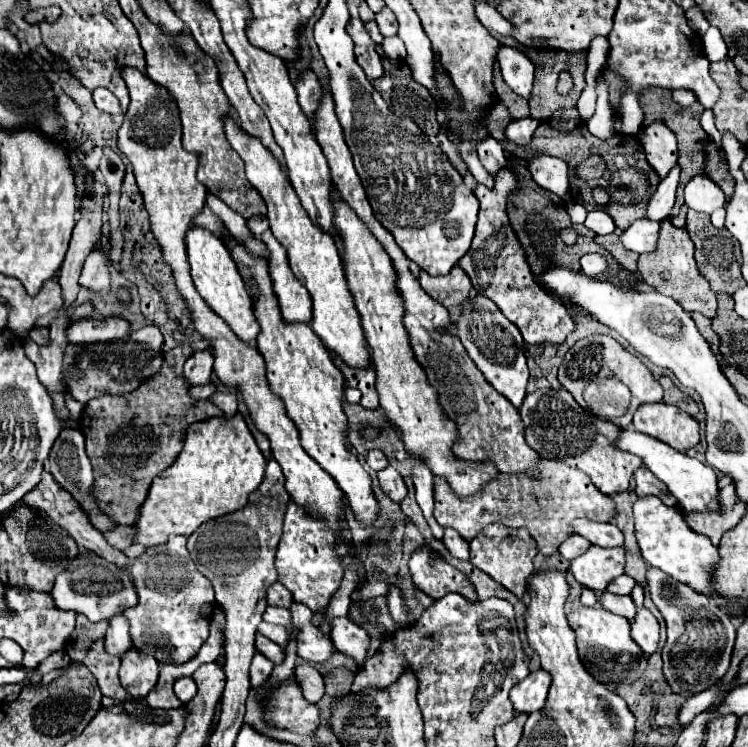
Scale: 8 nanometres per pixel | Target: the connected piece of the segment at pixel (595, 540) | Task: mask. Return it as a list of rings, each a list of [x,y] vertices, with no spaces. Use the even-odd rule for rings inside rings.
[[[577,518],[571,522],[575,534],[587,538],[591,544],[597,546],[623,546],[623,534],[613,522],[591,522]]]

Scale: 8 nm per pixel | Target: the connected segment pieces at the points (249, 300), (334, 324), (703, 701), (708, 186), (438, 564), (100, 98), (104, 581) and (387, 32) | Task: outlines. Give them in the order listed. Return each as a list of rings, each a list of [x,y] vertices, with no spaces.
[[[193,226],[187,232],[185,240],[187,240],[191,276],[193,276],[197,292],[207,302],[207,306],[229,324],[229,328],[235,332],[235,336],[239,340],[243,340],[249,346],[255,346],[255,340],[261,332],[259,322],[255,318],[255,296],[249,294],[245,280],[239,272],[239,266],[233,260],[229,248],[225,246],[225,242],[219,236],[211,234],[209,230],[197,228],[197,226]]]
[[[225,116],[223,122],[225,122],[225,134],[227,134],[229,144],[245,162],[245,172],[247,172],[249,182],[263,196],[263,200],[267,204],[267,218],[271,222],[273,236],[285,246],[293,274],[313,296],[313,322],[311,322],[313,332],[347,366],[369,368],[371,352],[369,352],[365,332],[361,326],[361,316],[359,316],[353,296],[347,288],[339,250],[337,250],[333,236],[327,234],[325,230],[321,230],[317,224],[313,224],[307,210],[301,206],[301,200],[299,200],[285,168],[263,146],[263,142],[255,136],[249,136],[233,116]]]
[[[713,688],[705,690],[705,692],[699,692],[697,696],[689,698],[689,700],[683,704],[683,708],[681,708],[679,724],[687,726],[687,724],[697,716],[697,714],[705,712],[705,710],[711,706],[711,700],[715,700],[715,690],[713,690]]]
[[[695,176],[685,186],[685,204],[697,212],[711,214],[715,208],[721,208],[725,196],[721,188],[705,176]]]
[[[421,544],[411,554],[409,570],[413,584],[421,588],[425,594],[429,594],[433,600],[439,600],[449,592],[459,592],[469,600],[477,600],[477,592],[469,576],[465,576],[455,566],[449,566],[443,558],[433,556],[427,544]]]
[[[107,88],[95,90],[95,92],[93,92],[93,102],[95,102],[95,106],[97,106],[99,110],[103,110],[103,112],[107,112],[107,114],[111,114],[111,116],[123,114],[123,112],[121,112],[121,106],[119,106],[119,100],[117,100],[115,94],[109,92]]]
[[[77,556],[67,572],[61,572],[55,578],[55,588],[51,590],[51,596],[55,600],[57,608],[63,610],[75,610],[79,614],[85,614],[89,620],[111,620],[113,616],[125,612],[127,608],[137,606],[139,596],[135,592],[135,584],[127,570],[121,570],[115,564],[105,564],[99,560],[99,556]]]
[[[385,6],[381,12],[377,12],[375,22],[379,24],[379,30],[381,30],[381,34],[383,34],[385,38],[397,34],[397,20],[395,20],[395,14],[391,12],[391,8]]]

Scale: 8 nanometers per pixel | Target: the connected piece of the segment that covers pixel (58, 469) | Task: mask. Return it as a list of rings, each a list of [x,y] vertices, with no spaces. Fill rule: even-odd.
[[[63,428],[63,430],[59,432],[59,436],[57,436],[57,440],[55,440],[55,444],[53,444],[51,452],[49,452],[49,472],[55,476],[55,480],[57,480],[63,488],[67,488],[67,492],[71,492],[73,498],[79,500],[79,504],[81,504],[83,510],[87,512],[91,524],[93,524],[99,532],[105,532],[105,530],[109,530],[109,528],[115,526],[111,520],[107,520],[107,518],[101,516],[99,508],[95,508],[93,496],[89,494],[91,484],[93,484],[93,472],[91,472],[91,462],[89,462],[87,454],[85,454],[85,440],[83,440],[83,434],[79,432],[79,428]]]

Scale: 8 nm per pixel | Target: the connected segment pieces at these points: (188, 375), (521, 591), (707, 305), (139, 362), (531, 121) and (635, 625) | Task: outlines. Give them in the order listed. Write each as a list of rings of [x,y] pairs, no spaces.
[[[209,350],[195,352],[183,366],[183,376],[191,386],[209,384],[213,374],[213,356]]]
[[[489,524],[487,528],[483,528],[483,532],[479,536],[475,536],[471,540],[471,562],[479,570],[489,574],[495,582],[499,582],[501,586],[511,590],[517,598],[523,598],[527,592],[527,580],[535,570],[533,558],[537,554],[539,554],[537,544],[535,544],[533,536],[527,532],[527,528],[515,530],[515,528],[507,528],[503,524]]]
[[[663,220],[657,250],[639,256],[639,274],[645,284],[651,284],[657,288],[657,292],[671,296],[687,312],[701,312],[707,318],[715,316],[715,310],[717,310],[715,292],[711,292],[707,280],[697,270],[697,264],[693,258],[693,242],[685,228],[675,228],[669,220]]]
[[[145,326],[141,330],[131,332],[129,336],[121,340],[111,342],[93,342],[85,344],[77,364],[83,370],[83,376],[79,380],[71,382],[71,394],[81,402],[87,404],[99,390],[111,390],[111,394],[129,394],[137,390],[143,382],[159,374],[163,366],[163,334],[157,326]]]
[[[532,117],[513,120],[507,126],[507,132],[505,132],[507,140],[513,142],[513,144],[519,144],[519,146],[525,146],[525,144],[529,144],[529,140],[531,140],[537,126],[539,126],[539,122]]]
[[[641,608],[635,616],[635,620],[631,622],[631,638],[635,642],[639,642],[639,646],[643,648],[645,654],[653,654],[657,650],[659,622],[647,608]]]

